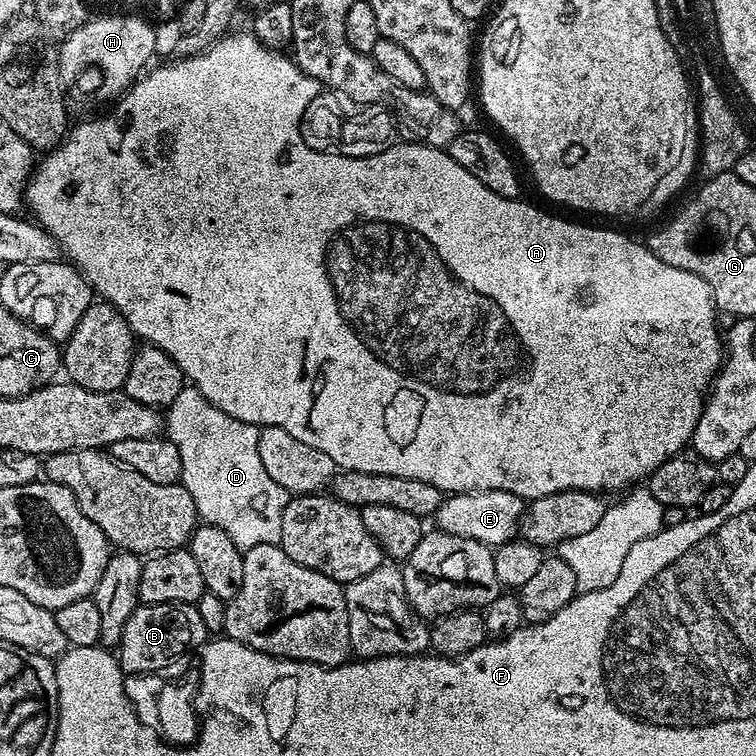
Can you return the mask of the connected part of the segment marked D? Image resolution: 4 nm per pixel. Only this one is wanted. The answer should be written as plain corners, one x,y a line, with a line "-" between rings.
191,386
182,389
178,398
174,398
174,402
166,409
167,439
172,440
182,454
179,483
190,490
197,517
205,524
213,524
226,530
226,534
230,534
232,541
242,550
280,543
282,510
286,510
290,499
290,493
274,482
262,466
261,455
258,454
260,431
257,425
247,424
218,410
218,406
214,406
198,389

